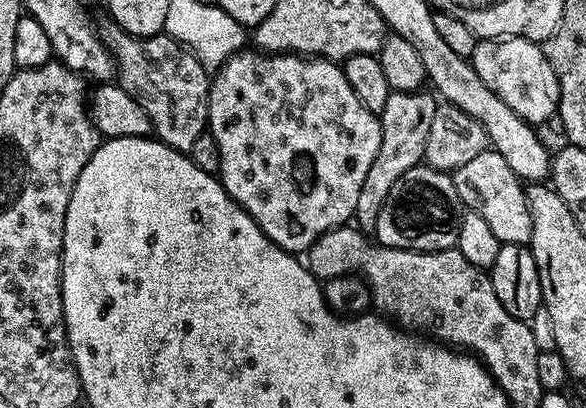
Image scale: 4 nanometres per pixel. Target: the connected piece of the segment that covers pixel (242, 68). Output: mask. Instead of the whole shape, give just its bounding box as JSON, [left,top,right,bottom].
[207,50,381,254]

